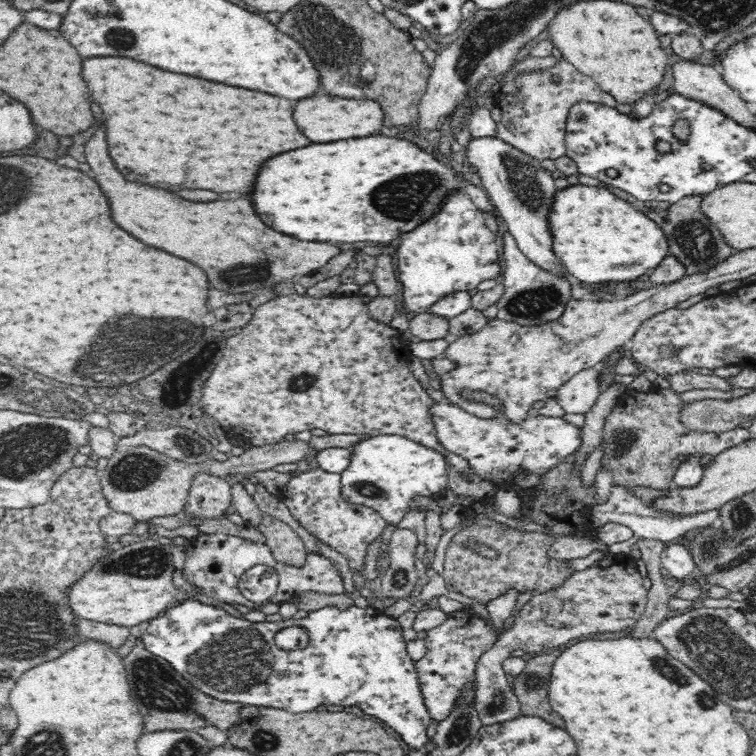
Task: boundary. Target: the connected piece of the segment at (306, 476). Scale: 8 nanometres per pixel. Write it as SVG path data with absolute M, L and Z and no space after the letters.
M320 467L298 472L280 491L279 498L289 508L291 516L308 532L342 553L348 560L352 572L364 568L364 557L369 543L379 535L389 535L392 530L374 508L346 502L345 498L342 498L341 473L326 472Z

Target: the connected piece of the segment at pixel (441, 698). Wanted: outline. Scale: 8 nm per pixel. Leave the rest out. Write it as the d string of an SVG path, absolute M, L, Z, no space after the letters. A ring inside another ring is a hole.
M472 610L450 613L441 625L427 630L424 638L427 653L415 662L415 667L421 695L432 719L442 722L460 703L474 705L478 659L489 650L497 638L498 632L489 628L484 619Z

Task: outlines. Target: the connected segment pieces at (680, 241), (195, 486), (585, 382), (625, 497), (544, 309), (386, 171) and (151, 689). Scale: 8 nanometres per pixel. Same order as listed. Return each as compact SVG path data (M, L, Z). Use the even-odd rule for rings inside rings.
M702 196L684 197L671 204L668 209L660 209L658 212L651 210L648 214L664 231L668 240L669 255L676 257L686 268L686 276L708 272L737 252L726 243L716 225L702 213L702 199Z
M200 473L192 480L184 511L199 521L220 519L227 517L226 509L231 504L231 485L226 478Z
M593 367L578 372L571 380L564 383L555 393L555 398L568 414L585 414L598 400L602 392L599 387L600 373L599 368Z
M618 484L612 486L606 503L596 504L592 507L588 521L590 521L591 526L594 526L594 528L602 527L607 522L618 522L618 524L624 524L624 526L628 526L628 528L633 530L633 536L629 540L607 546L609 552L614 554L629 554L636 548L636 542L640 538L660 540L665 543L670 540L676 540L680 536L686 536L688 532L694 532L696 529L712 525L714 520L720 517L720 512L716 509L694 515L668 515L668 513L658 511L653 504L643 502L640 498L622 487L622 485Z
M507 231L504 234L504 294L496 302L496 318L515 322L522 326L539 325L560 318L566 310L566 304L572 299L571 286L567 278L557 276L548 270L534 265L517 246L515 239Z
M368 136L342 142L310 144L302 150L290 150L266 160L258 172L256 188L250 194L258 216L266 226L294 236L298 240L316 242L372 242L386 244L404 232L414 230L439 212L445 198L468 183L460 173L442 165L431 151L424 151L406 139Z
M140 638L132 651L123 658L123 663L133 701L138 702L146 730L198 730L215 726L225 732L242 722L242 703L224 702L200 692L180 676L167 660L148 652Z

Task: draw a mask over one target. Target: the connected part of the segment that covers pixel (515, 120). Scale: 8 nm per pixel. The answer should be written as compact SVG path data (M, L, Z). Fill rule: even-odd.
M560 56L560 60L546 70L526 70L520 72L516 76L516 85L518 85L518 92L516 94L495 94L493 107L491 109L492 118L496 121L497 136L504 142L511 144L514 148L521 150L528 156L537 158L538 160L556 160L560 156L564 156L566 152L566 120L570 108L576 102L597 102L598 104L605 104L606 106L615 107L618 101L612 95L604 92L600 85L594 79L578 72L578 69L570 64L565 58ZM554 76L560 77L560 82L553 81Z

